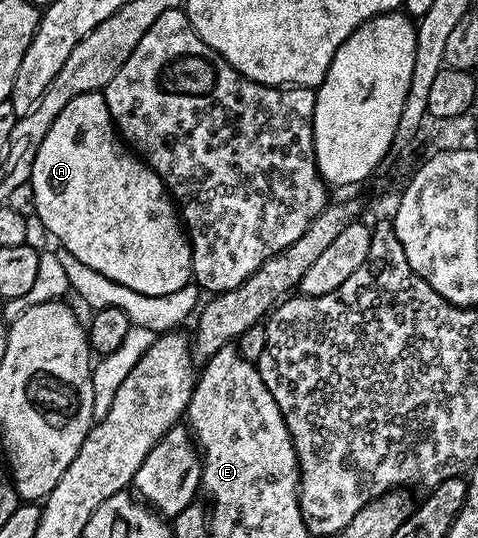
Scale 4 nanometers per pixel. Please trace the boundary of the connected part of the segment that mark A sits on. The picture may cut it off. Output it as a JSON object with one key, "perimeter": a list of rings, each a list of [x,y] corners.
{"perimeter":[[[100,91],[83,93],[70,101],[55,117],[55,125],[47,129],[47,137],[43,137],[43,145],[39,145],[39,153],[35,153],[35,165],[29,178],[35,193],[35,215],[41,218],[41,223],[58,239],[60,246],[75,255],[79,262],[90,266],[95,272],[102,274],[135,293],[145,295],[169,295],[190,286],[193,277],[193,249],[189,242],[189,236],[179,218],[179,212],[165,189],[165,182],[157,175],[156,171],[145,162],[144,159],[131,153],[130,148],[123,142],[118,130],[113,125],[113,118],[107,109],[107,101]]]}

